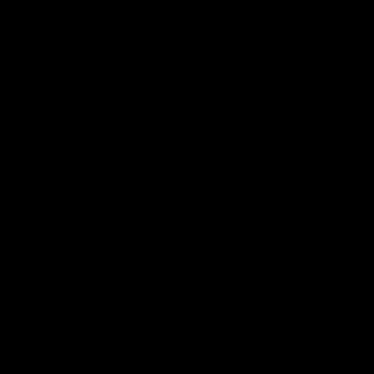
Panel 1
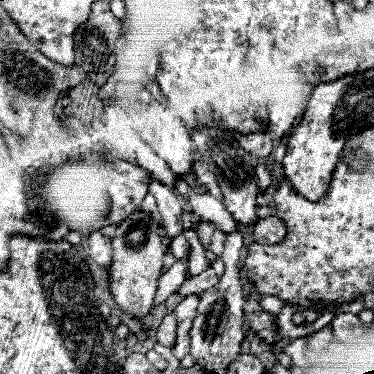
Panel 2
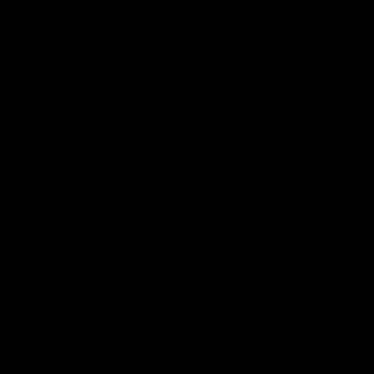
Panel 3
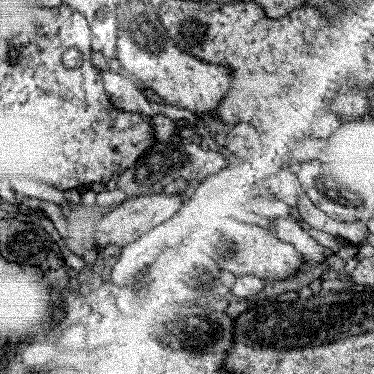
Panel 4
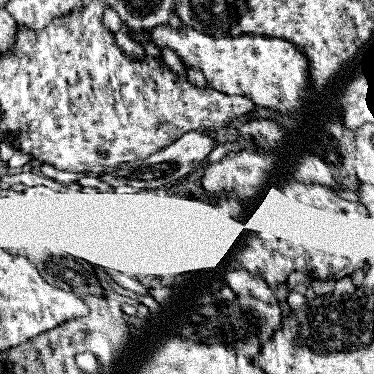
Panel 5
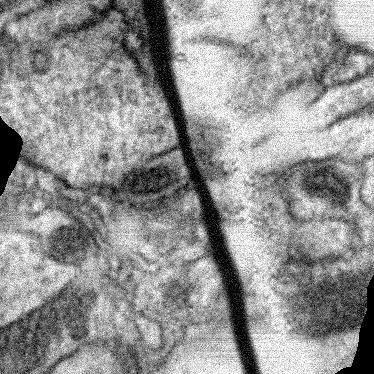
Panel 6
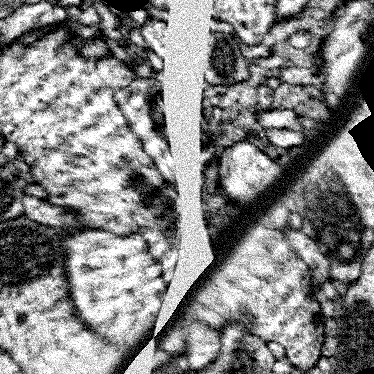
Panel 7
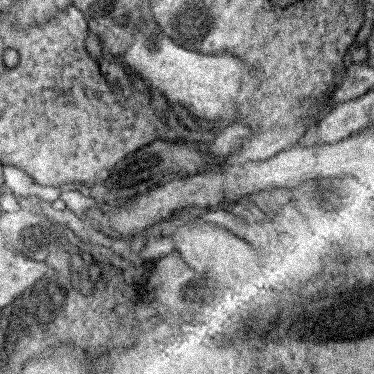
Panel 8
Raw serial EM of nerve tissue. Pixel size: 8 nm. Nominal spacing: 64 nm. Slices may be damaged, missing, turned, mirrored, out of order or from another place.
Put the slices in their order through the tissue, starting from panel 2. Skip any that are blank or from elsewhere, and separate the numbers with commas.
2, 4, 8, 6, 5, 7

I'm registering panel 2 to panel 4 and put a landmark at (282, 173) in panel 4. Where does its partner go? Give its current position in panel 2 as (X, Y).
(221, 271)

